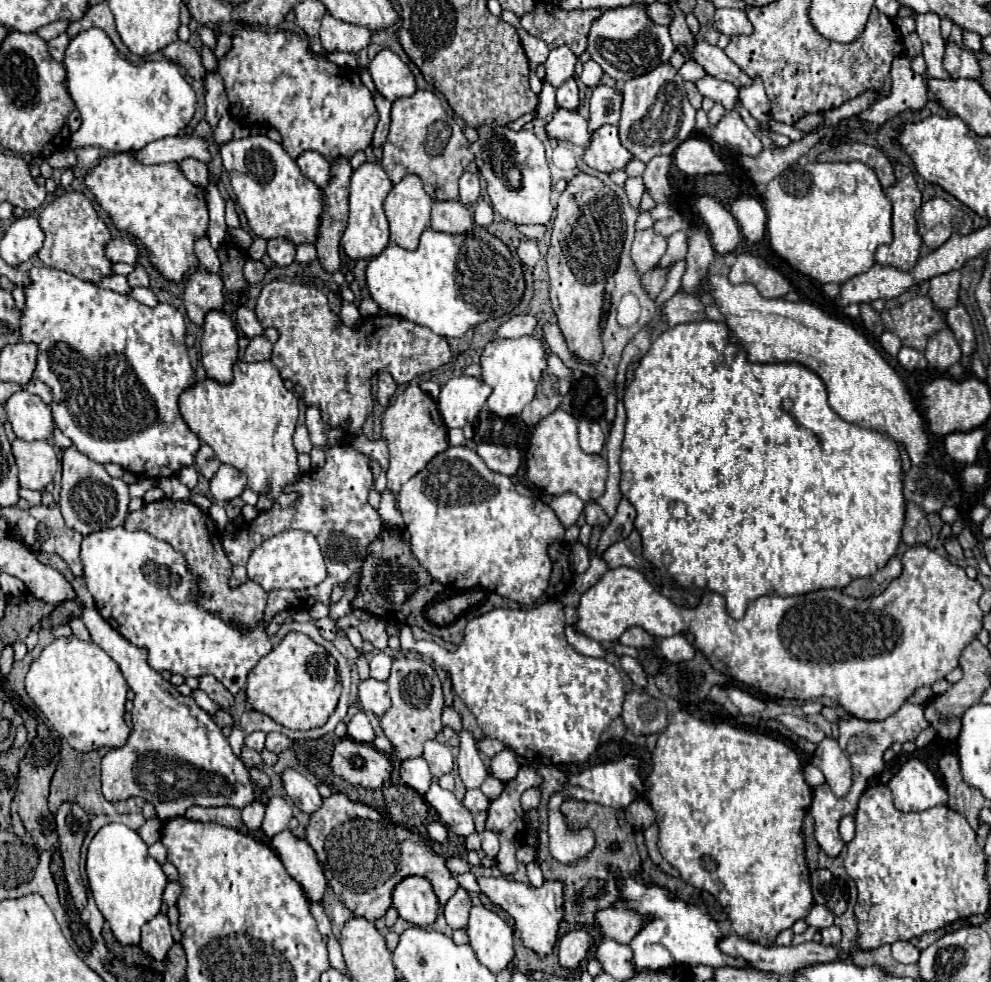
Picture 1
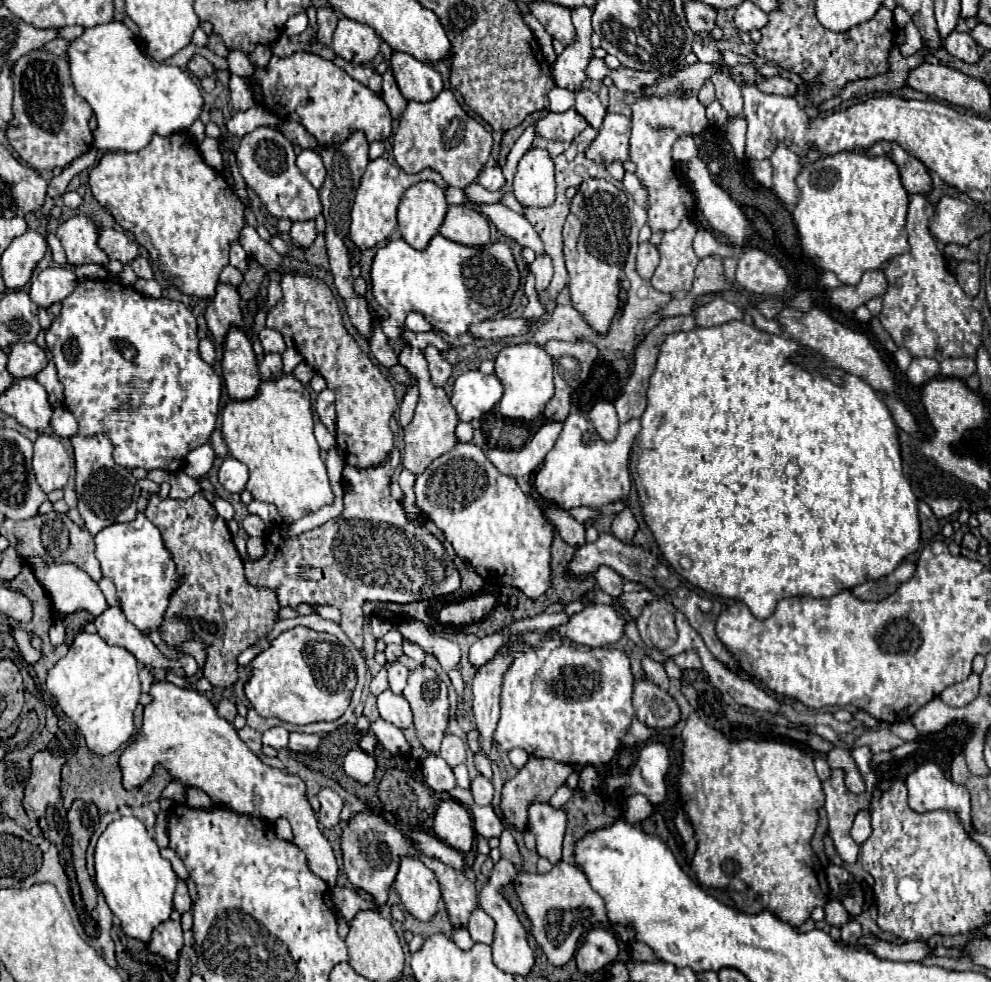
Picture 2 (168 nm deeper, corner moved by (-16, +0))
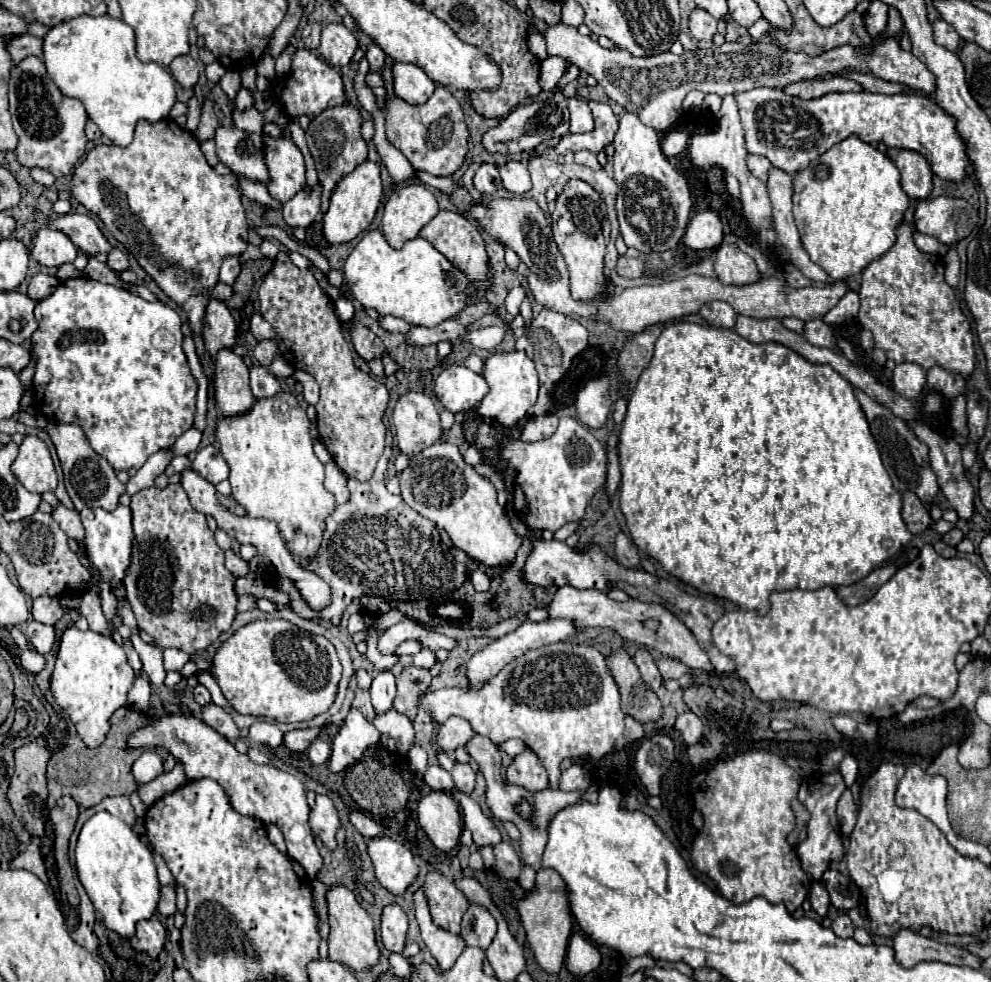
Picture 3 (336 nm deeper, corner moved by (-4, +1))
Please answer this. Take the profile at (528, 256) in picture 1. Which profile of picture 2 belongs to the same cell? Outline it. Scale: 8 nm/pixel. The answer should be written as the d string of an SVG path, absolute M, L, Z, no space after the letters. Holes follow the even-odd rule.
M548 254L538 256L532 264L530 264L532 274L536 276L536 290L542 292L548 288L550 280L552 280L552 260L548 260Z

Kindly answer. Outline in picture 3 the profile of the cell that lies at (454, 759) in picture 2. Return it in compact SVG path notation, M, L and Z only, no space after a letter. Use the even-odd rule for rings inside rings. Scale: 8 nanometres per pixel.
M450 717L442 729L438 731L438 737L436 737L436 745L438 745L438 751L454 751L456 747L460 745L466 745L466 741L474 735L470 723L466 719L460 719L460 717Z

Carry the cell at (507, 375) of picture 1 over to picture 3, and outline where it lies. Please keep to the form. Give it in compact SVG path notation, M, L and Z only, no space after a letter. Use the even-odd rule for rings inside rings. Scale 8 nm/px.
M512 351L512 353L494 353L484 363L484 379L490 385L488 395L482 399L478 413L484 419L494 419L504 427L510 427L518 423L528 409L536 403L538 397L538 373L534 367L534 361L524 351Z

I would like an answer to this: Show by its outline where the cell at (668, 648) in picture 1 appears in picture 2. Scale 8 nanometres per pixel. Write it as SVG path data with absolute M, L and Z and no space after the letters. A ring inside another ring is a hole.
M684 652L684 654L678 654L678 656L674 656L672 658L674 660L674 664L678 666L678 668L682 668L682 670L690 670L690 668L700 668L702 664L700 664L700 658L696 656L696 652Z

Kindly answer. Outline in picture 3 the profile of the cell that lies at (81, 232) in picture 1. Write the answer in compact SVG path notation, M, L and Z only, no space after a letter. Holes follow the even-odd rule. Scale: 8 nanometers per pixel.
M54 227L40 229L32 243L32 257L44 267L60 267L78 257L76 245L68 239L68 235Z

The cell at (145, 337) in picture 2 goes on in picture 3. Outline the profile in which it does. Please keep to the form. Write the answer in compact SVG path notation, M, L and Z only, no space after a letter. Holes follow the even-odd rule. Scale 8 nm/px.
M76 277L76 279L68 279L62 281L56 291L38 301L36 309L34 309L36 321L38 321L38 329L32 335L32 347L34 347L34 355L36 355L36 373L34 373L34 397L36 397L36 409L46 415L50 421L60 421L60 423L76 423L84 429L86 437L90 439L92 449L104 457L116 471L120 469L140 469L146 459L152 453L158 453L162 449L170 449L174 445L174 441L192 427L194 423L194 411L196 411L196 391L198 391L198 383L190 371L190 365L186 361L186 355L182 351L182 321L178 317L178 313L168 307L162 301L154 301L148 303L120 287L114 285L104 285L100 281L88 279L88 277Z

